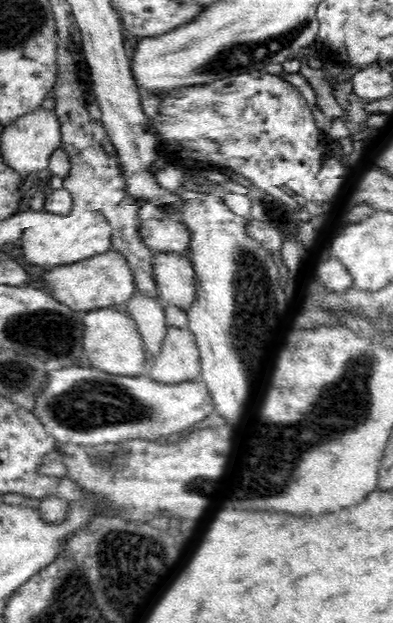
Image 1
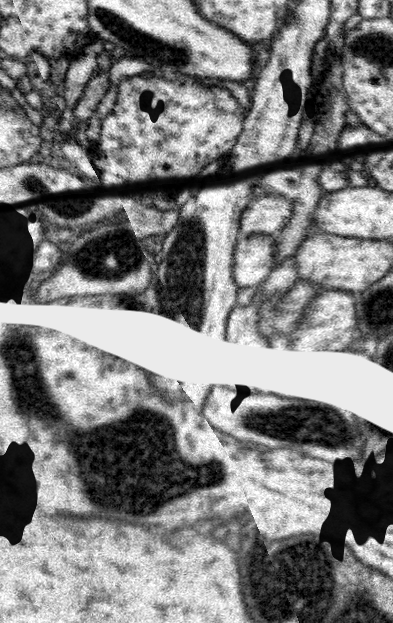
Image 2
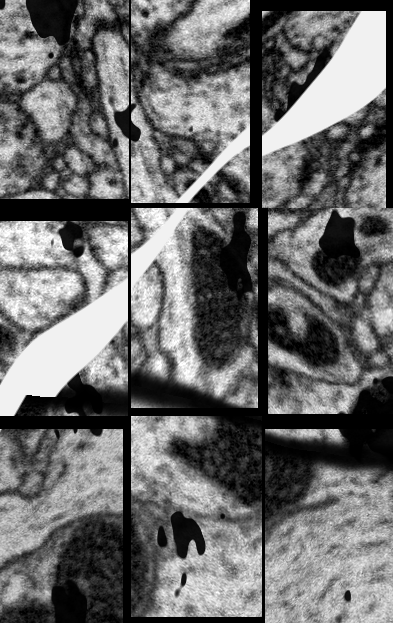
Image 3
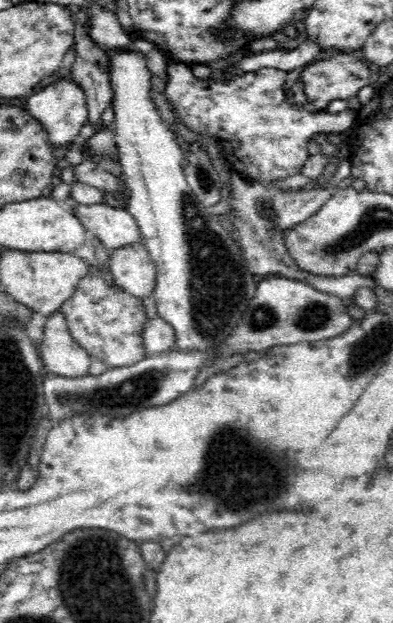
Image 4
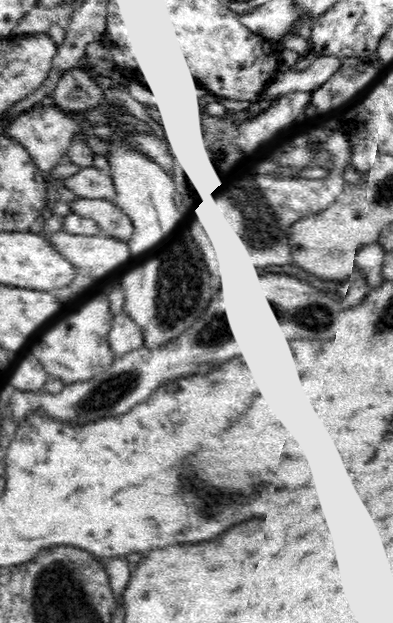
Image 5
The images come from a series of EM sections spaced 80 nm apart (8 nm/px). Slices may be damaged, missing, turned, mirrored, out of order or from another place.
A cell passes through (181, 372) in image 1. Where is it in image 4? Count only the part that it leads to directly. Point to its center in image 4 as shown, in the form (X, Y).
(158, 336)

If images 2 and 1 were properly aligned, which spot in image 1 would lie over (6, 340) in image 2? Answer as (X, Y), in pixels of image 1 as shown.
(373, 344)

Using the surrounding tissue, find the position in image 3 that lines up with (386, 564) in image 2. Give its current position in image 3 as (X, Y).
(10, 549)

